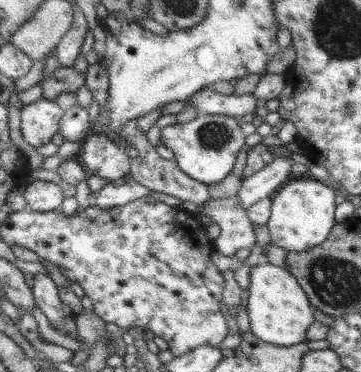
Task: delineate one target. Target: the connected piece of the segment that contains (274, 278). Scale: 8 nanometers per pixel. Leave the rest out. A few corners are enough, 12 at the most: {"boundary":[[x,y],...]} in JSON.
{"boundary":[[269,262],[253,267],[247,310],[255,338],[307,339],[316,321],[297,279]]}

